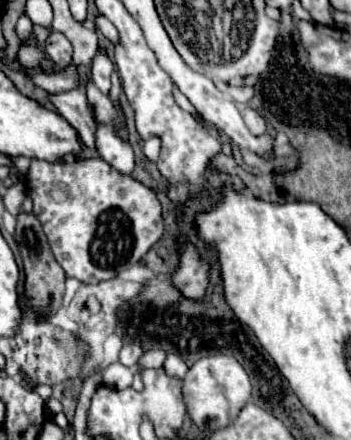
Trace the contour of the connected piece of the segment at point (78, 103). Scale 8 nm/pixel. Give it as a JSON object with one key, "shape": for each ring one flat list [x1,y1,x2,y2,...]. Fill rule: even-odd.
{"shape":[[85,86,69,90,65,94,49,94,49,102,55,106,55,110,79,132,81,142,87,148,95,146,95,122,89,116,87,110,87,96]]}

